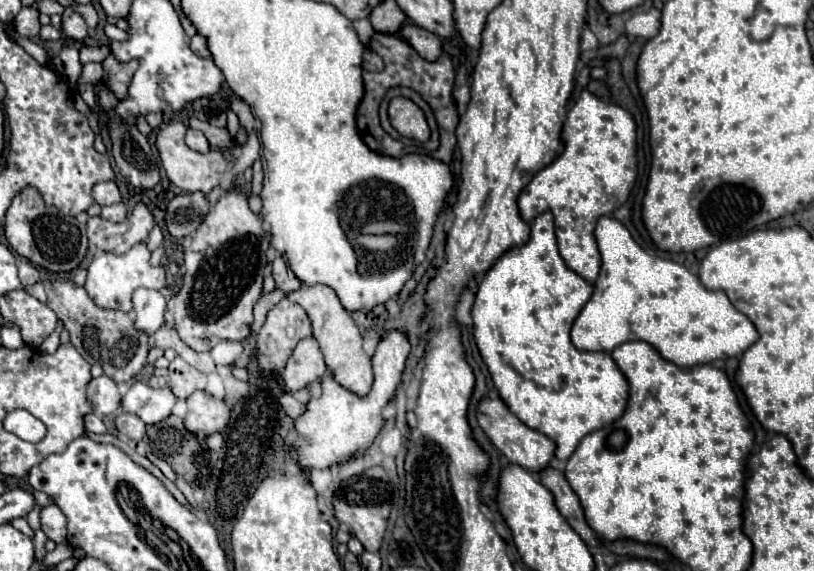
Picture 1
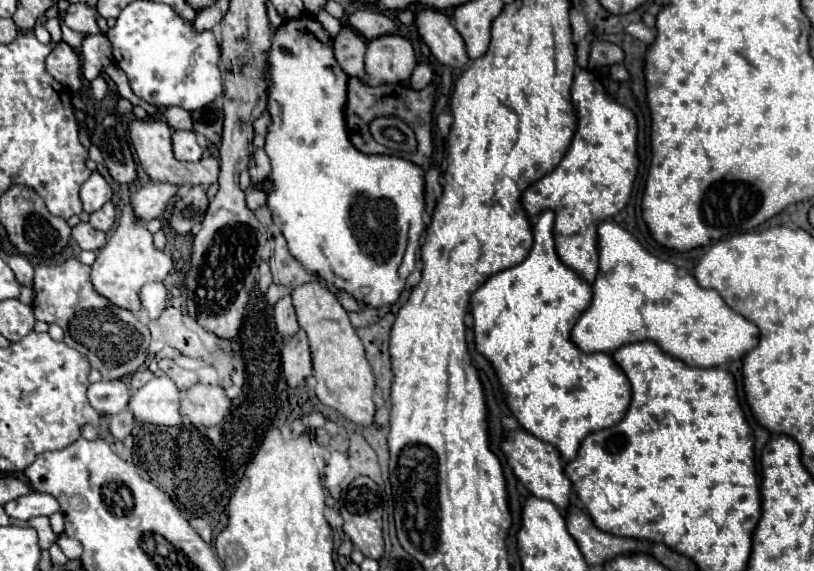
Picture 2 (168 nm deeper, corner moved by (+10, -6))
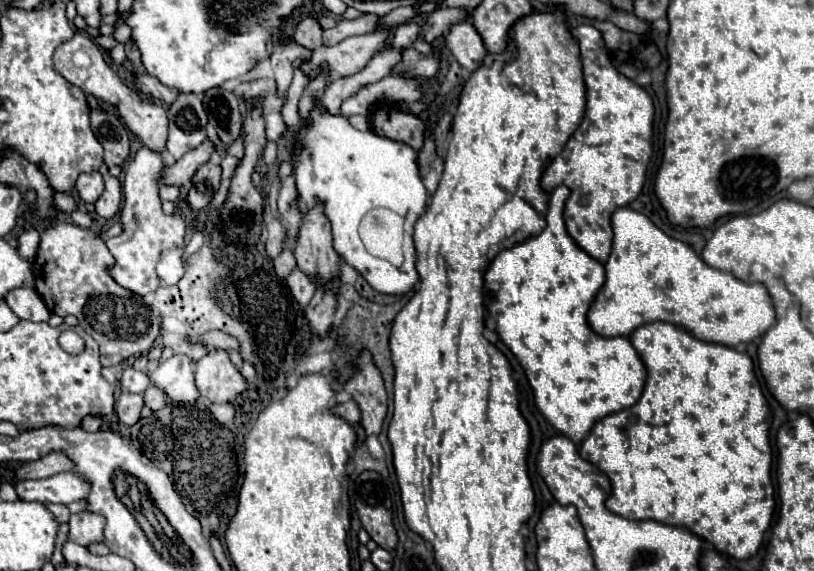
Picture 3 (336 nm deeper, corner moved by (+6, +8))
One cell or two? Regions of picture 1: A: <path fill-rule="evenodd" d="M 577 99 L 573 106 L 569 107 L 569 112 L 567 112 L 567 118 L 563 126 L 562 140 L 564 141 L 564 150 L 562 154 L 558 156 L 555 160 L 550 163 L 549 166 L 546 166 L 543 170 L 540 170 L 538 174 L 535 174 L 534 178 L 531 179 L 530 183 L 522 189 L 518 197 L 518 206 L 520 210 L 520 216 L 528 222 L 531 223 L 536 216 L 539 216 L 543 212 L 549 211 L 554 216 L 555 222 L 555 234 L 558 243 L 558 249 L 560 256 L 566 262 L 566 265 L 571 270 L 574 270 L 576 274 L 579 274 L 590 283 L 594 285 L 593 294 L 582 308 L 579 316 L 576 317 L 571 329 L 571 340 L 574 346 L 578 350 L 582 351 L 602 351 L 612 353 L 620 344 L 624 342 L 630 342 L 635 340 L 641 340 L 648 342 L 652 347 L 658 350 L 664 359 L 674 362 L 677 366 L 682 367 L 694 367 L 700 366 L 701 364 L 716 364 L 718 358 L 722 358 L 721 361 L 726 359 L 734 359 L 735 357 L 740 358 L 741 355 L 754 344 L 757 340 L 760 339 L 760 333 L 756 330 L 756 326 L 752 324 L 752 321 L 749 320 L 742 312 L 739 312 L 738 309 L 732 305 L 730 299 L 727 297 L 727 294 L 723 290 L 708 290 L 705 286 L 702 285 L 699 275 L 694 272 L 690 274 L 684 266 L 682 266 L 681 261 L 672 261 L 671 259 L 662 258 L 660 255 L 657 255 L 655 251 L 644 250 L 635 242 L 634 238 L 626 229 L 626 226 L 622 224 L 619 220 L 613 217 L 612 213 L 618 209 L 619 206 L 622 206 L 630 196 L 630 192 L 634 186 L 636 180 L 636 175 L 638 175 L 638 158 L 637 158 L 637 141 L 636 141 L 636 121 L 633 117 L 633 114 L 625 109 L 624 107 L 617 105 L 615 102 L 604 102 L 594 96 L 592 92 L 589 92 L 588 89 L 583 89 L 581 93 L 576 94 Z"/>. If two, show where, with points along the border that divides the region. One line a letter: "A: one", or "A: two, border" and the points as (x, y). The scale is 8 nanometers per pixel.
A: two, border (611, 214), (602, 215), (597, 220), (593, 232), (600, 255), (600, 267), (595, 283)

